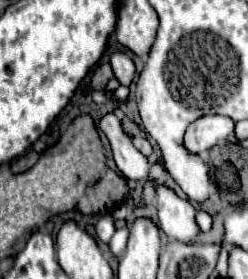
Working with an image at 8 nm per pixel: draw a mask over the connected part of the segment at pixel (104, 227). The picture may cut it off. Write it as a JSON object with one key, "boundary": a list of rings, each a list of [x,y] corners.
{"boundary":[[[103,215],[103,217],[97,221],[95,231],[97,231],[97,237],[99,237],[103,243],[109,243],[111,235],[115,233],[115,219],[113,219],[113,215]]]}

